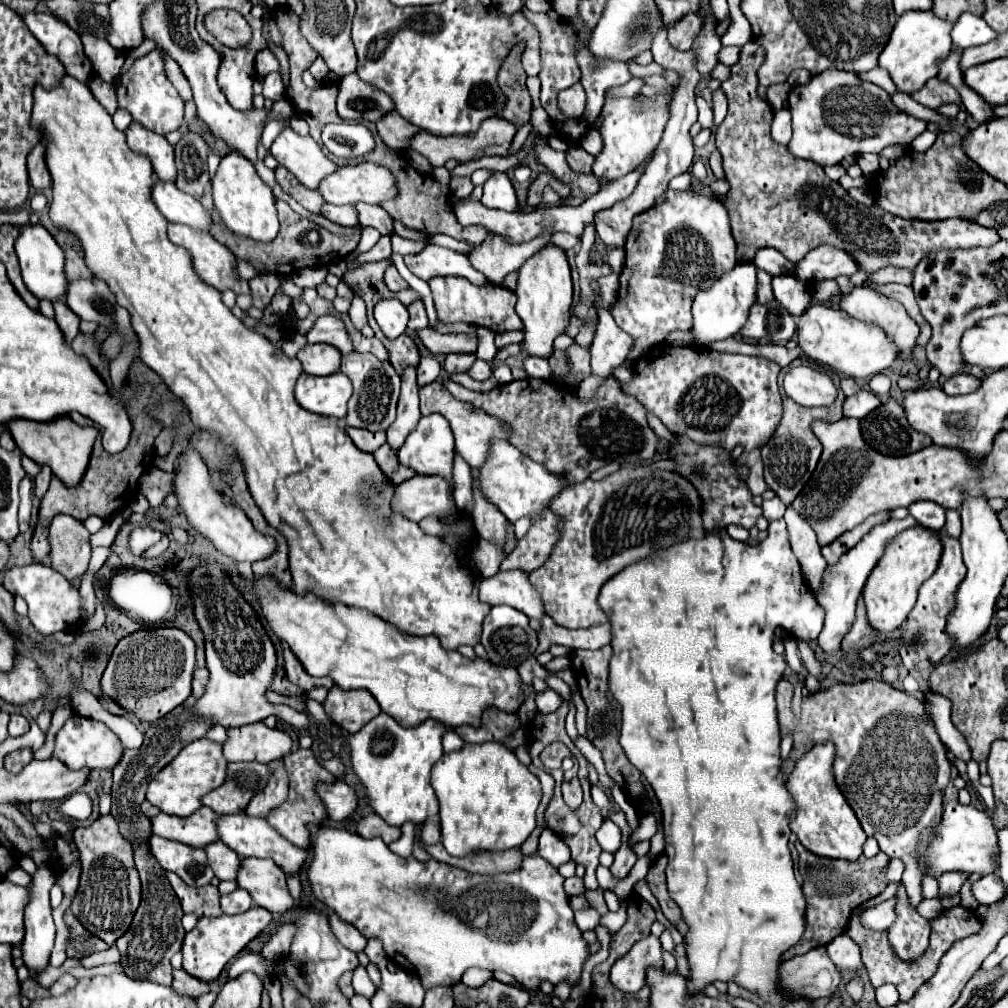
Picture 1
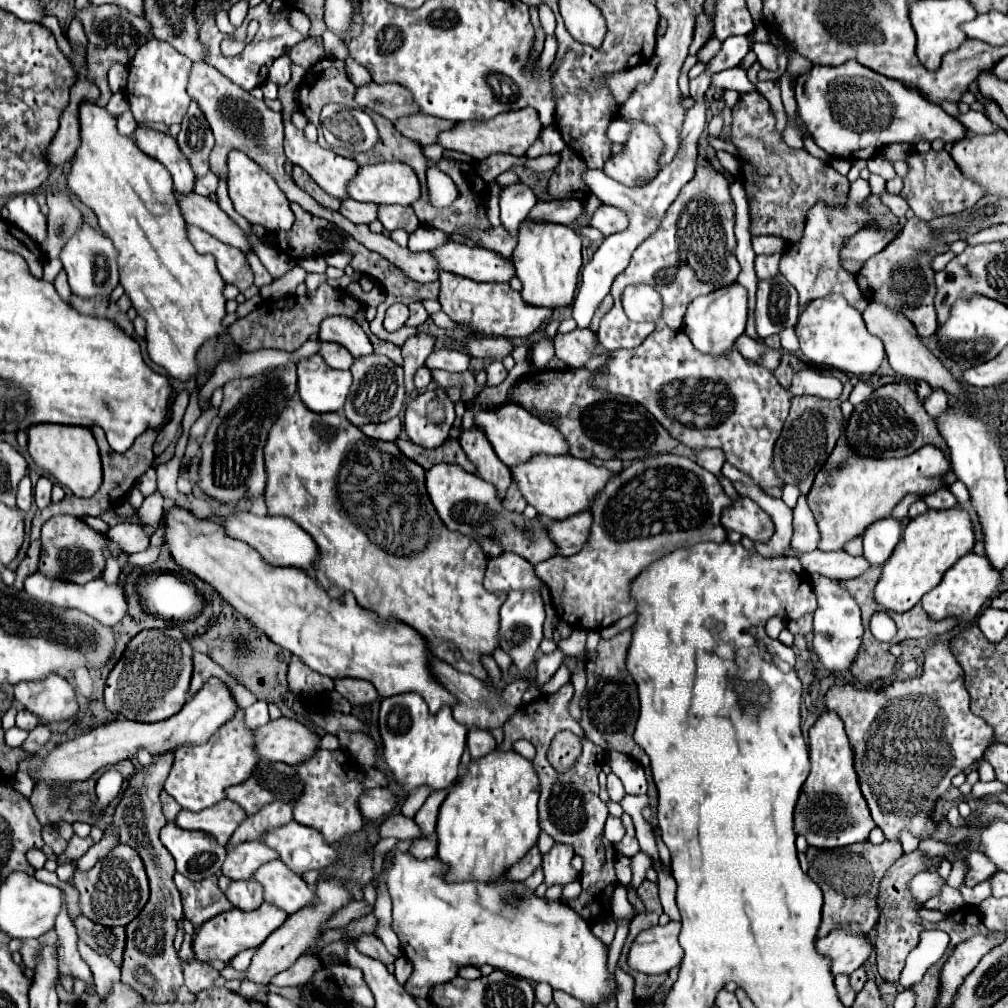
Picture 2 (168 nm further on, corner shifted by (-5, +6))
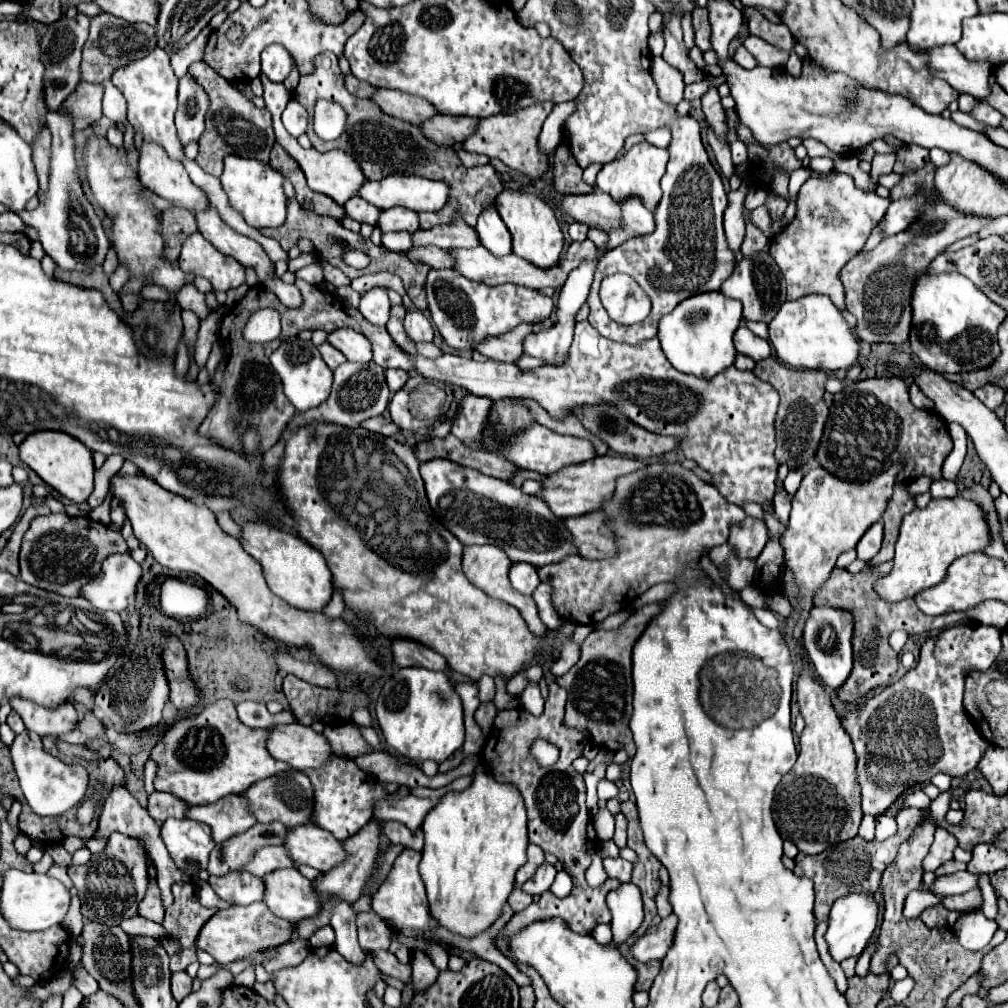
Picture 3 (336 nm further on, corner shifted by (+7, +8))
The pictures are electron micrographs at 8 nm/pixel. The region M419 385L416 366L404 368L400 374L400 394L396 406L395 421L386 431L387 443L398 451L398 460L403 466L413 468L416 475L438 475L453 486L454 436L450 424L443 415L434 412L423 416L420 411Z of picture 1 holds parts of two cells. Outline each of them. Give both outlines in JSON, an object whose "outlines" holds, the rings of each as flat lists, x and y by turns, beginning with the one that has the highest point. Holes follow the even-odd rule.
{"outlines":[[[416,366,404,368,400,374,400,394,395,421,386,431,387,443,396,451,405,443,408,434,421,419,419,389]],[[434,412,421,419,415,429,408,434,405,443,398,449,398,460,403,466,413,468,416,475,438,475,448,480,453,486,454,436,450,424,443,415]]]}

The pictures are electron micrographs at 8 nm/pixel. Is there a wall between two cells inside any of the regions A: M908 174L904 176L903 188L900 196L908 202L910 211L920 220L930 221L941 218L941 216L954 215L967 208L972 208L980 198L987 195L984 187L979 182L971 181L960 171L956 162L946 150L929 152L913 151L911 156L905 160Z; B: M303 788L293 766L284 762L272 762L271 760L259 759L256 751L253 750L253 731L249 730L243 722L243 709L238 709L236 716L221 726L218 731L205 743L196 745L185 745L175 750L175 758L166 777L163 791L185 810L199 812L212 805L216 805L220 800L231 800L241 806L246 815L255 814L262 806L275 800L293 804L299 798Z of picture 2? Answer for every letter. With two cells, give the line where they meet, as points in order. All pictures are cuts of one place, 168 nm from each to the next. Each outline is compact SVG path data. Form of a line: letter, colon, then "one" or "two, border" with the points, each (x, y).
A: one
B: two, border (259, 759), (244, 781), (229, 786), (224, 791), (226, 798)

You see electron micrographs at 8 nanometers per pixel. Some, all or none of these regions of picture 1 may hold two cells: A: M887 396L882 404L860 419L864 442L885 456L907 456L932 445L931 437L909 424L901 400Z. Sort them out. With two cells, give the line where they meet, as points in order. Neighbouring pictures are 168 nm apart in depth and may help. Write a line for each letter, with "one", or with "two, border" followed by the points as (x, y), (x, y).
A: one

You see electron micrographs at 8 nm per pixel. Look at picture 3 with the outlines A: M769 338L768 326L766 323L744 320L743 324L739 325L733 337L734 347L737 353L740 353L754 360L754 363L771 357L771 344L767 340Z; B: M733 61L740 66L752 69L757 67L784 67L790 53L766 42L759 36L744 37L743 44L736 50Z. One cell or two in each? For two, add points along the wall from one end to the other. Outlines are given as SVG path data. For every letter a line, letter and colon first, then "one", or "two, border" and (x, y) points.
A: two, border (743, 324), (760, 337), (766, 339)
B: two, border (743, 44), (752, 55), (759, 66)

